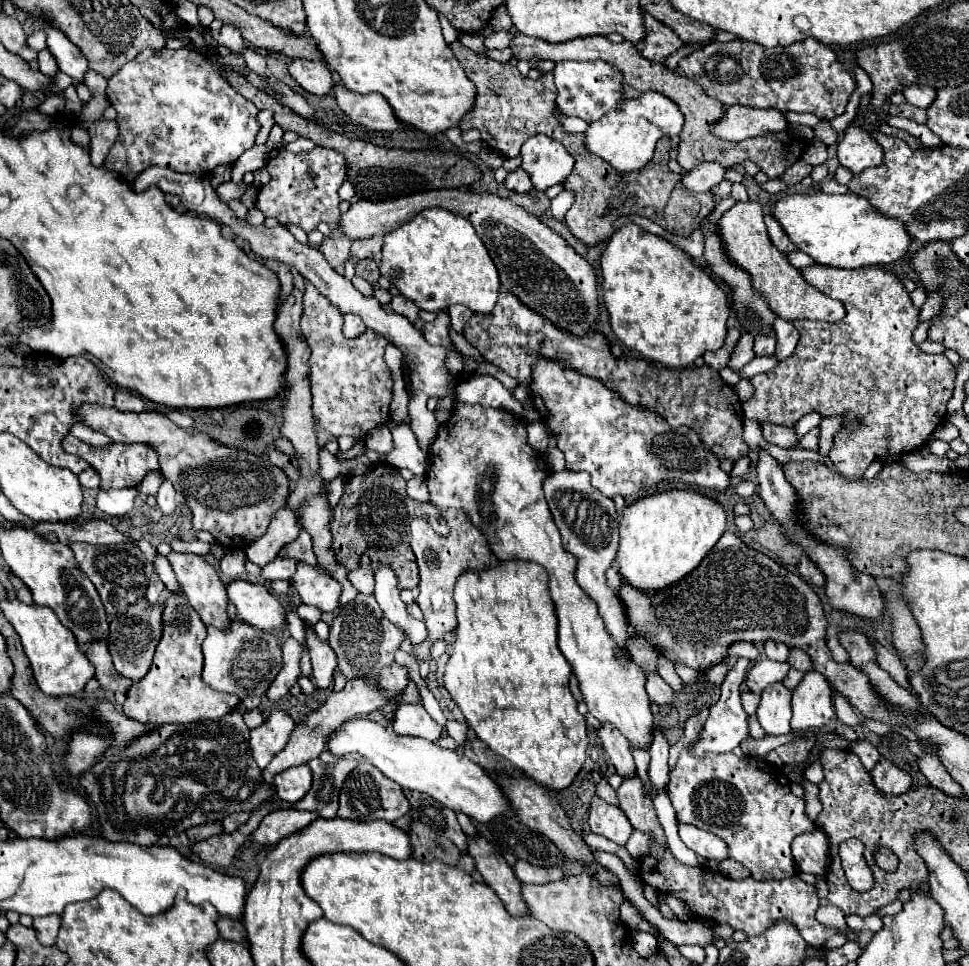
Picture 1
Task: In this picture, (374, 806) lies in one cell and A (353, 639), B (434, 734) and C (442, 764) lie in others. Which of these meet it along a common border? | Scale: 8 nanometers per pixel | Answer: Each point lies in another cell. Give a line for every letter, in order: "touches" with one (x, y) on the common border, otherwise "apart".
A: apart
B: apart
C: touches (384, 774)

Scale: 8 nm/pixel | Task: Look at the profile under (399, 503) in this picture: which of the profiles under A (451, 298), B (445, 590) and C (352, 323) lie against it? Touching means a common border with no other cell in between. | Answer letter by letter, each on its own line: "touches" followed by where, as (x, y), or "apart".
A: apart
B: touches (433, 530)
C: apart

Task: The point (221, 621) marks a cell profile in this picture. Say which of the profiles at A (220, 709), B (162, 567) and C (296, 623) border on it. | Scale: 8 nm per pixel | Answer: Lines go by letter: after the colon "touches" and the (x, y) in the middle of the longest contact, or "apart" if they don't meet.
A: touches (193, 607)
B: touches (173, 571)
C: apart

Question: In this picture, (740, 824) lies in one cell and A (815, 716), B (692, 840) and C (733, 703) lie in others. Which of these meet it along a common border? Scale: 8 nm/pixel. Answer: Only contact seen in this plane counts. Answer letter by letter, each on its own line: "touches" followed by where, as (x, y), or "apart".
A: apart
B: touches (709, 832)
C: touches (707, 751)

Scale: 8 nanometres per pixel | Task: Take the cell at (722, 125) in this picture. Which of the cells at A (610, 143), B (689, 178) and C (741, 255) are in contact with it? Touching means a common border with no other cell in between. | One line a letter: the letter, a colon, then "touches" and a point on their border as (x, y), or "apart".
A: apart
B: apart
C: apart

